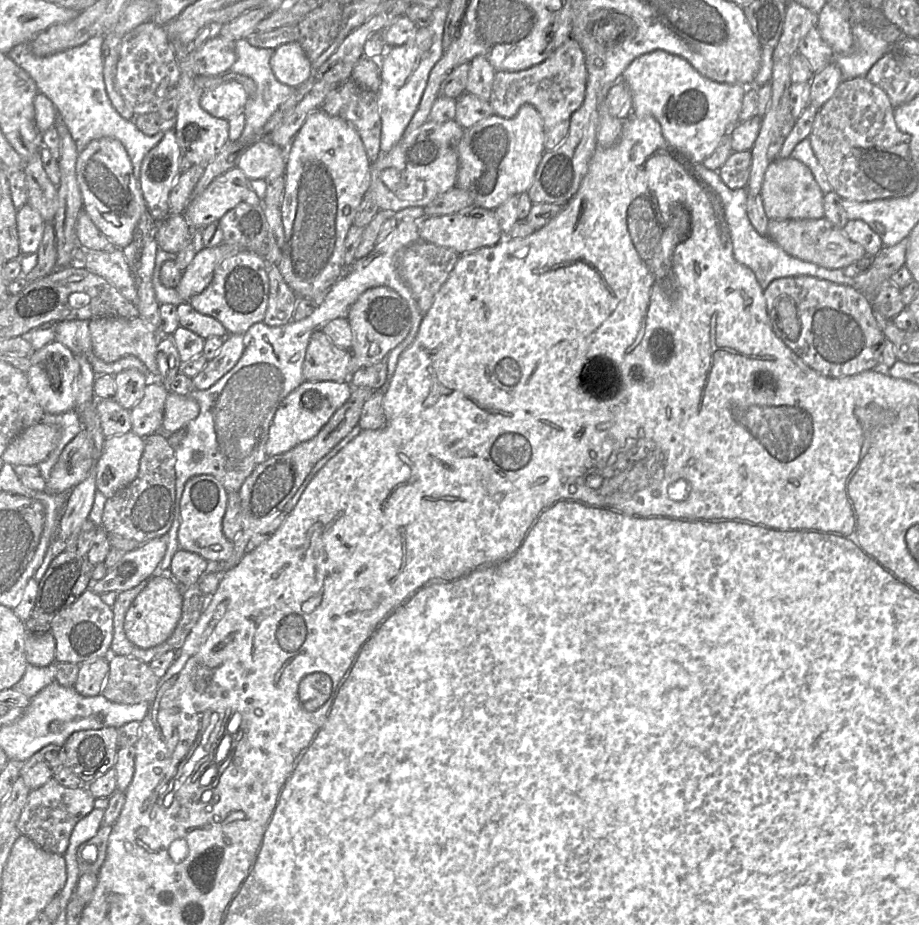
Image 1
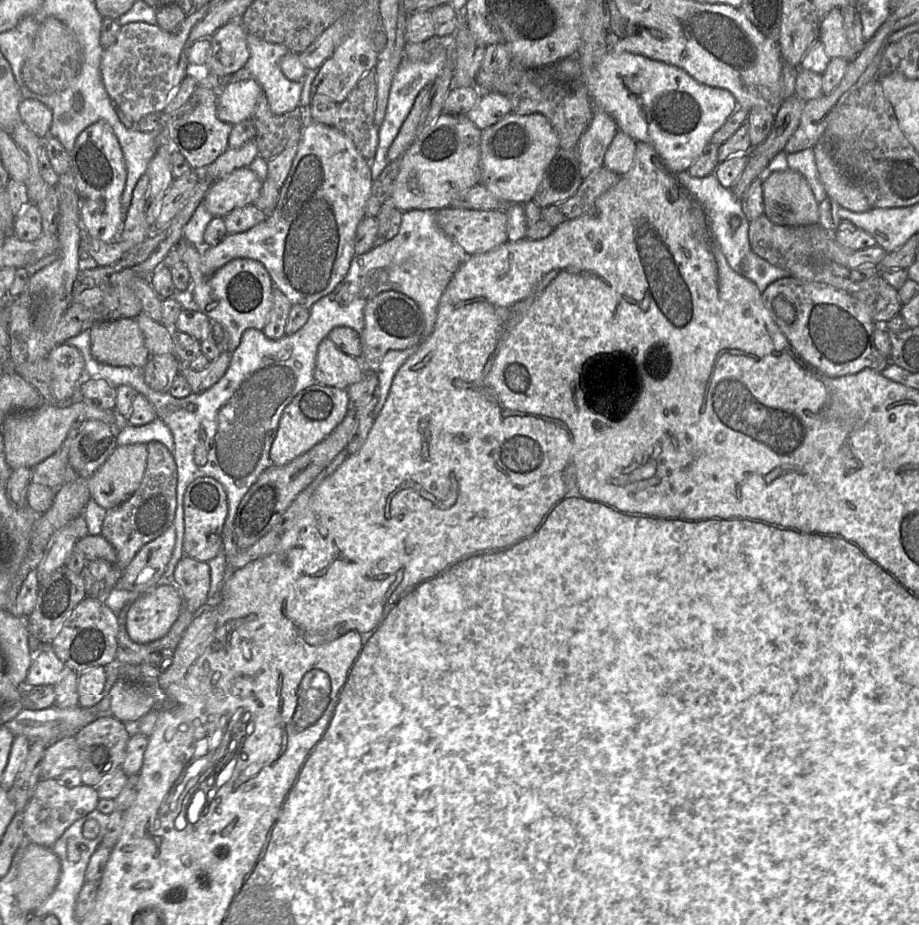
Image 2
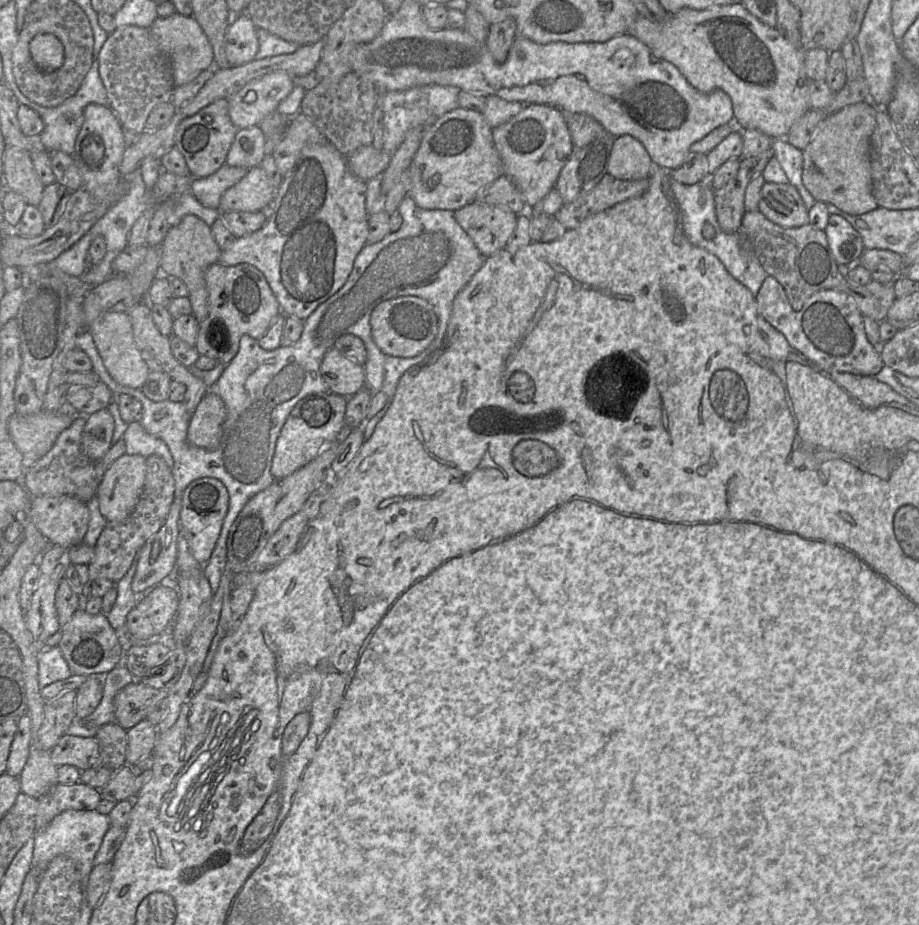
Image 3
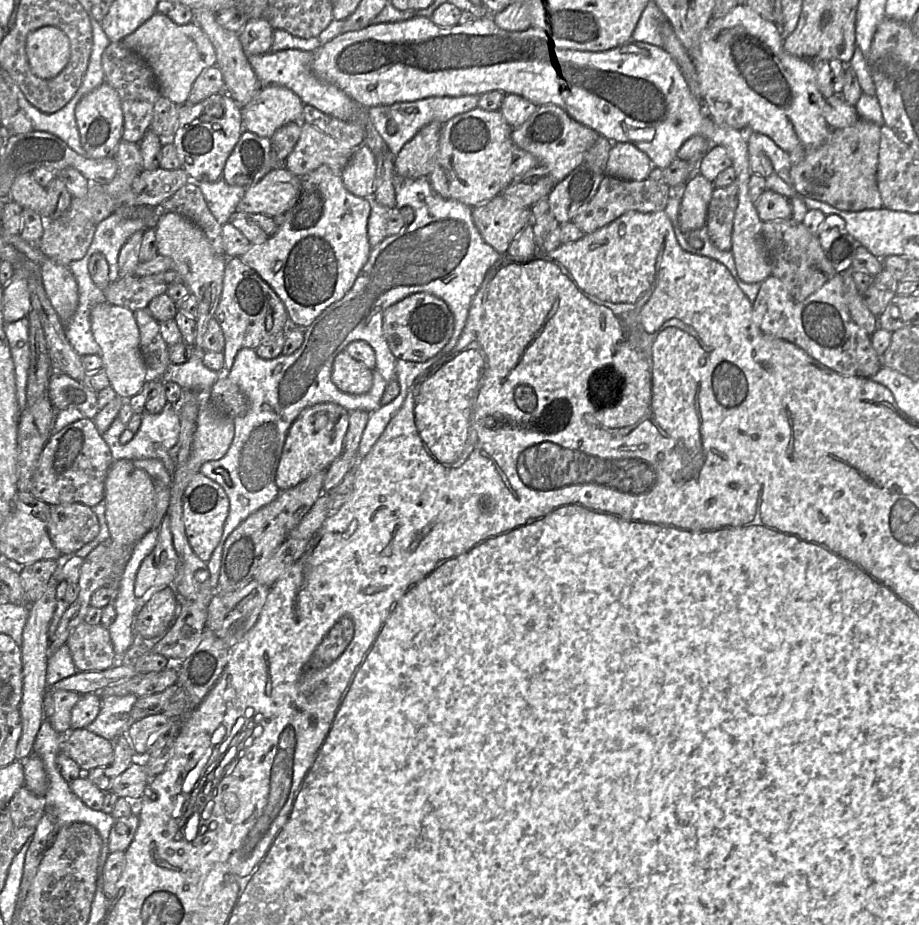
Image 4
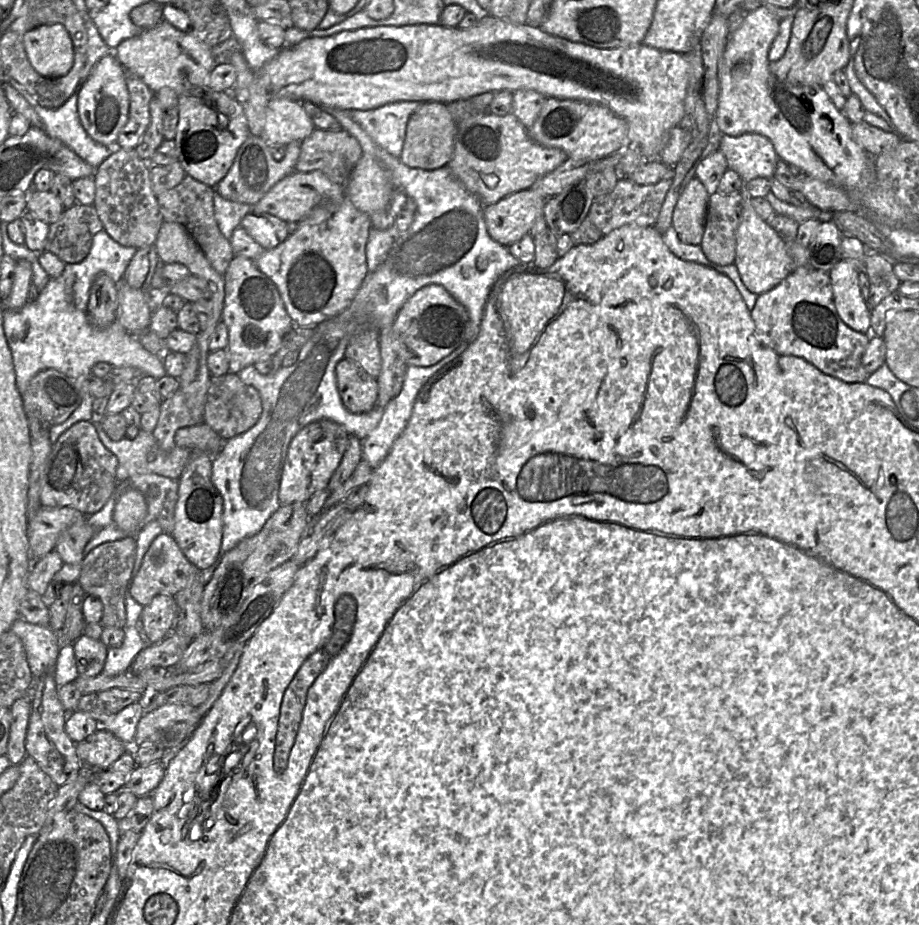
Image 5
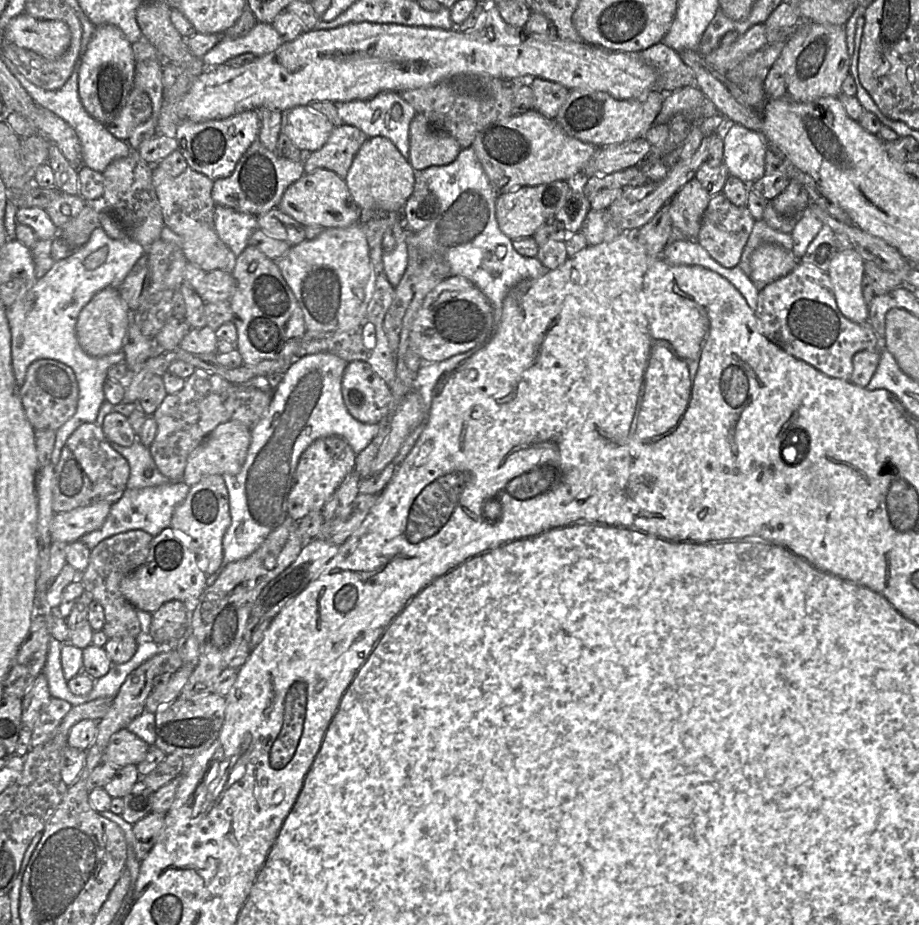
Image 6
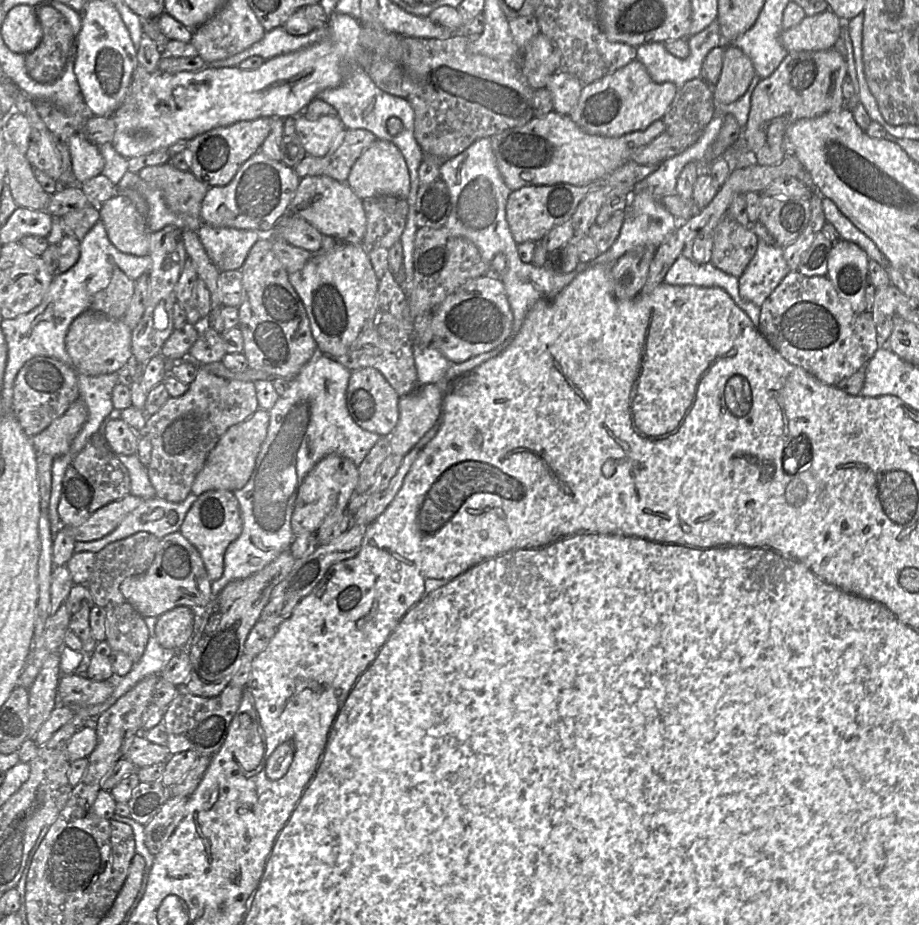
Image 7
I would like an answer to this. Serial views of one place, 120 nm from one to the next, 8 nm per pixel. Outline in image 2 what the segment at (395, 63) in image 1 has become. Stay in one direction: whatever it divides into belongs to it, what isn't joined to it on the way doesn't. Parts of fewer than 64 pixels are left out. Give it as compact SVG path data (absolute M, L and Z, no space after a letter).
M444 45L436 48L436 53L433 57L423 61L403 60L392 81L387 109L384 120L379 127L379 141L375 157L370 161L371 177L374 180L384 171L389 164L387 159L387 151L395 140L400 128L409 115L415 99L420 91L427 85L431 85L439 76L441 69L446 63L446 49Z

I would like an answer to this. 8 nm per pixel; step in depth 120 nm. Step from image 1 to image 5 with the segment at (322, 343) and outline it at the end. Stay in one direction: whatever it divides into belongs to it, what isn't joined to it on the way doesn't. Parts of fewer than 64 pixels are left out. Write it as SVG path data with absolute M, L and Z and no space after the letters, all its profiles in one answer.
M343 358L335 368L336 386L345 408L354 414L371 411L378 401L378 382L359 364Z

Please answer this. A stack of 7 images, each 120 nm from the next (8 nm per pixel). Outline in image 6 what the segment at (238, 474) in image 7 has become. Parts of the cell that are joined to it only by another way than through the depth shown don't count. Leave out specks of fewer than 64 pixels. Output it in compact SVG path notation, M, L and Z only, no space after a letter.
M229 420L219 424L189 454L182 482L190 488L207 475L237 474L245 461L250 440L251 429L239 421Z

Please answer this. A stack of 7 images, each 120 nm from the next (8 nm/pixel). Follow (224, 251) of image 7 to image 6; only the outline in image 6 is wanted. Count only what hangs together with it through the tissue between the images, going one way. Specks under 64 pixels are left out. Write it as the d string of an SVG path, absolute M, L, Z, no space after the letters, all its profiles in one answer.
M215 205L214 226L220 240L237 257L249 245L252 233L259 229L257 217Z

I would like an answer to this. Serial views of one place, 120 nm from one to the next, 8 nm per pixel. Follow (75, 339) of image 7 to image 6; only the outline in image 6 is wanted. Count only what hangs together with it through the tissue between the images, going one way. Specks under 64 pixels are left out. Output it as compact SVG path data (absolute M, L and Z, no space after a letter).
M107 287L97 292L77 318L75 333L81 349L92 357L102 357L122 351L129 324L129 313L116 288Z

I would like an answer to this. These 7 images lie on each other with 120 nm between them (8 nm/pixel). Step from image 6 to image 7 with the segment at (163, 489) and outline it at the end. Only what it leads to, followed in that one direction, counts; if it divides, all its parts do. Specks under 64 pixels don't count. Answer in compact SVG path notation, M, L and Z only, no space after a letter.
M191 492L180 503L168 502L157 496L143 499L142 503L130 512L115 530L98 540L76 542L74 552L89 551L96 554L106 545L142 531L153 534L158 539L178 532L196 498L197 496Z

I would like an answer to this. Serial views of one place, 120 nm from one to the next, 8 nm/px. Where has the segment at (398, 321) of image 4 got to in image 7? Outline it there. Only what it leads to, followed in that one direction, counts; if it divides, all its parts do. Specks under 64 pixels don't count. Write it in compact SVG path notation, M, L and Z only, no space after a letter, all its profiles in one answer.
M487 274L461 285L433 310L433 340L430 347L439 350L450 362L461 363L510 341L514 316L503 282Z

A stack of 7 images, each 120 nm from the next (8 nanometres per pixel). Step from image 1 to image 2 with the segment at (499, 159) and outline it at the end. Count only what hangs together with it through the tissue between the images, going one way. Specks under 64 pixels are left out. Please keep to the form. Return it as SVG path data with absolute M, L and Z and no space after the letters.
M510 113L481 130L480 183L500 200L524 205L532 201L559 148L558 135L545 115Z

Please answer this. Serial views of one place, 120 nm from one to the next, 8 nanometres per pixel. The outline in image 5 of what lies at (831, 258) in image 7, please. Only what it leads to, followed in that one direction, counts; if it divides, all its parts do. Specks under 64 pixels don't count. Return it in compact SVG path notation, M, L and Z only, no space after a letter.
M842 259L829 272L833 300L842 321L852 330L870 333L870 311L861 295L859 274L861 266Z

